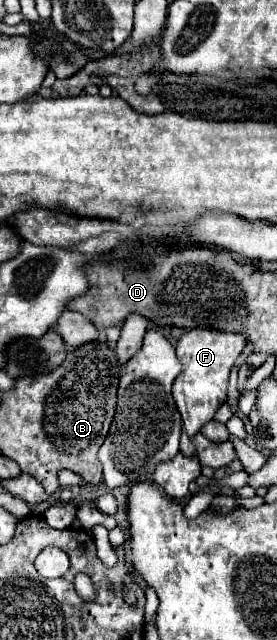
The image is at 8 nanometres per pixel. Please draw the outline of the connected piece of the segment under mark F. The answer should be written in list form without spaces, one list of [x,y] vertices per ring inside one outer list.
[[[204,327],[188,329],[178,339],[176,355],[182,361],[182,371],[174,381],[172,395],[182,415],[184,431],[188,433],[188,437],[194,437],[202,429],[202,425],[214,417],[218,405],[226,401],[230,369],[244,347],[246,347],[244,333],[224,333],[220,329],[204,329]]]

